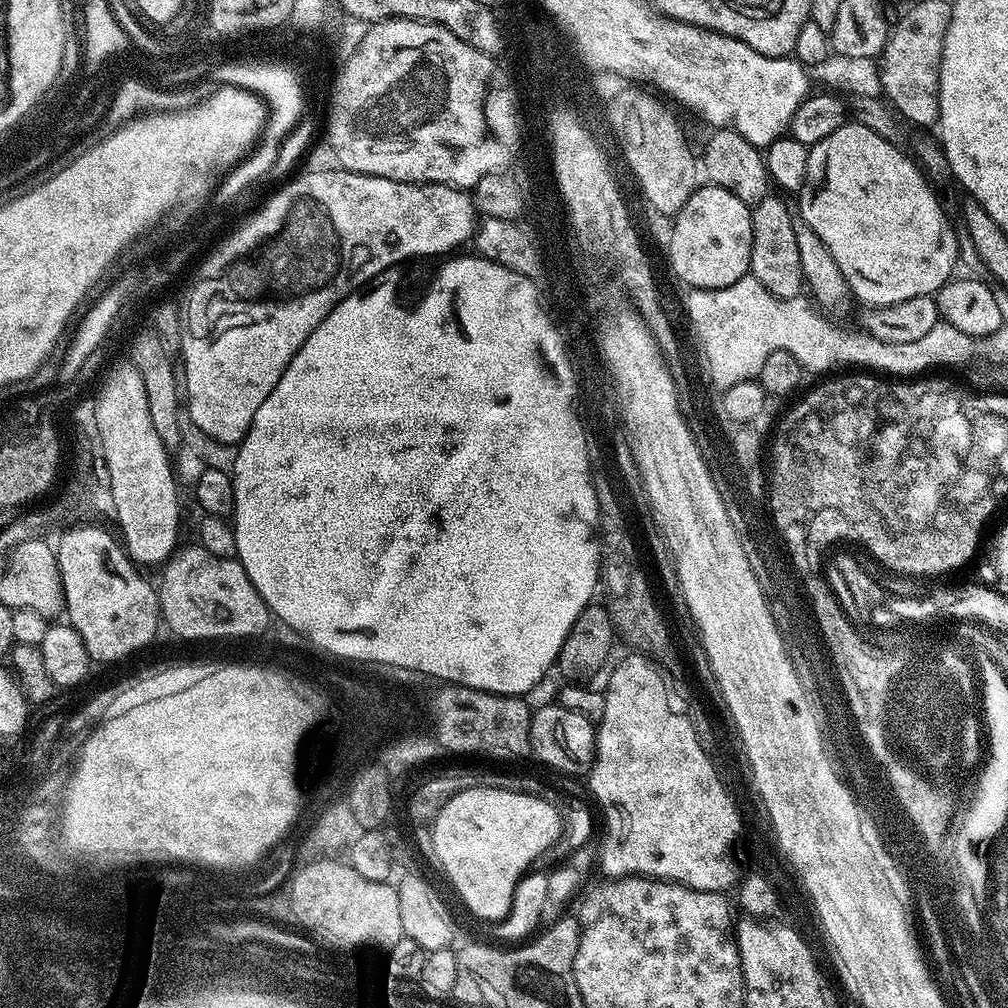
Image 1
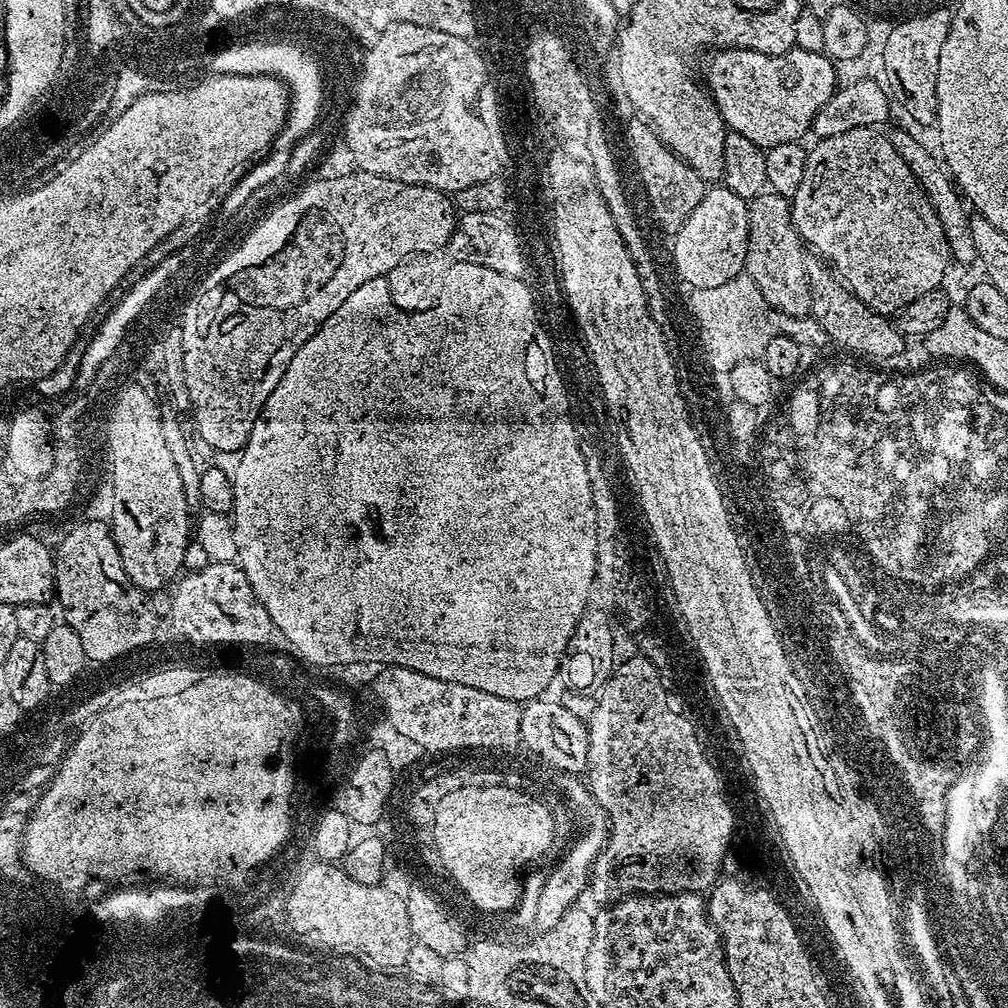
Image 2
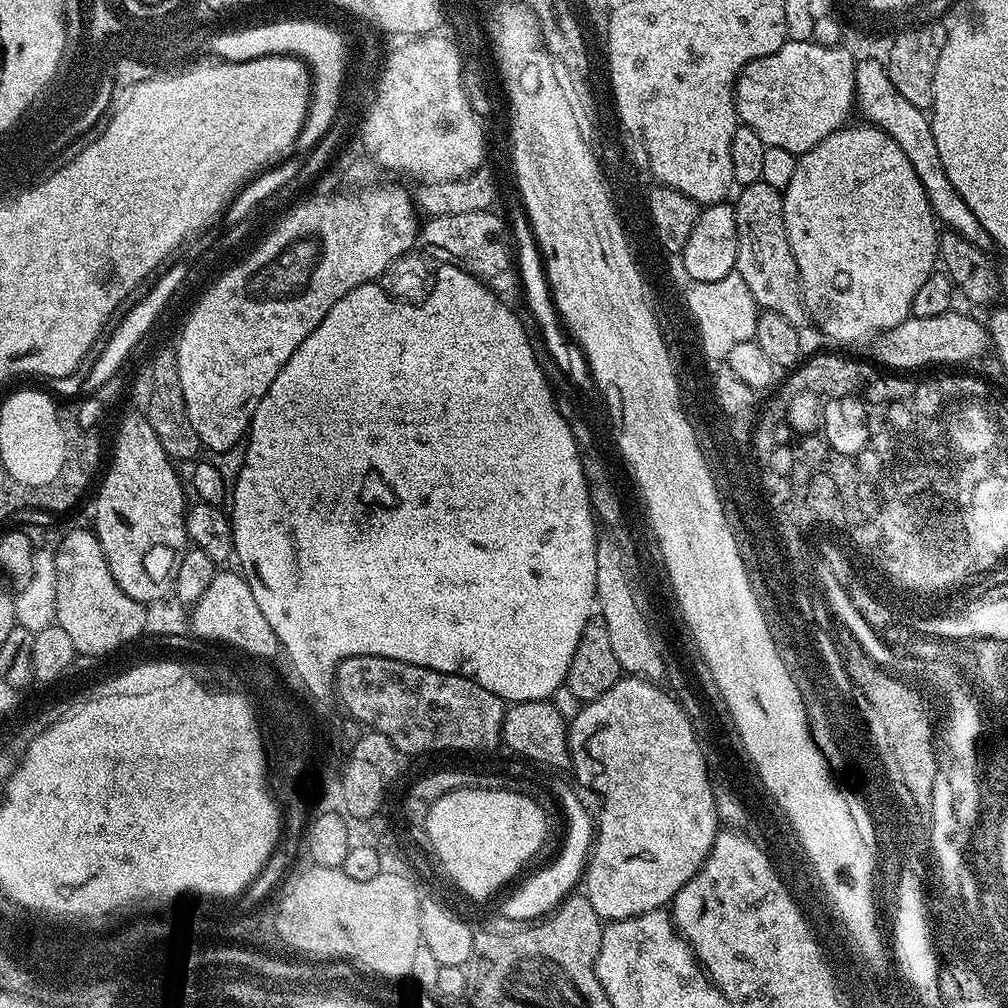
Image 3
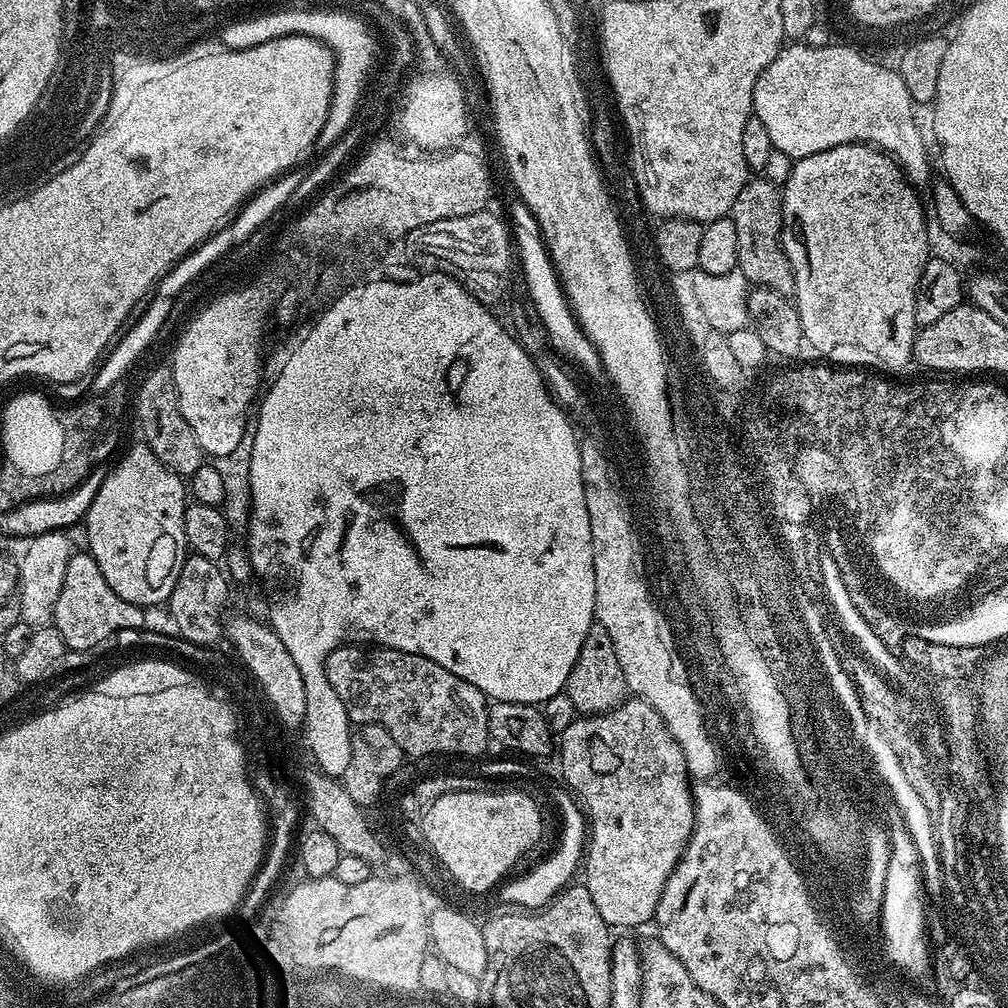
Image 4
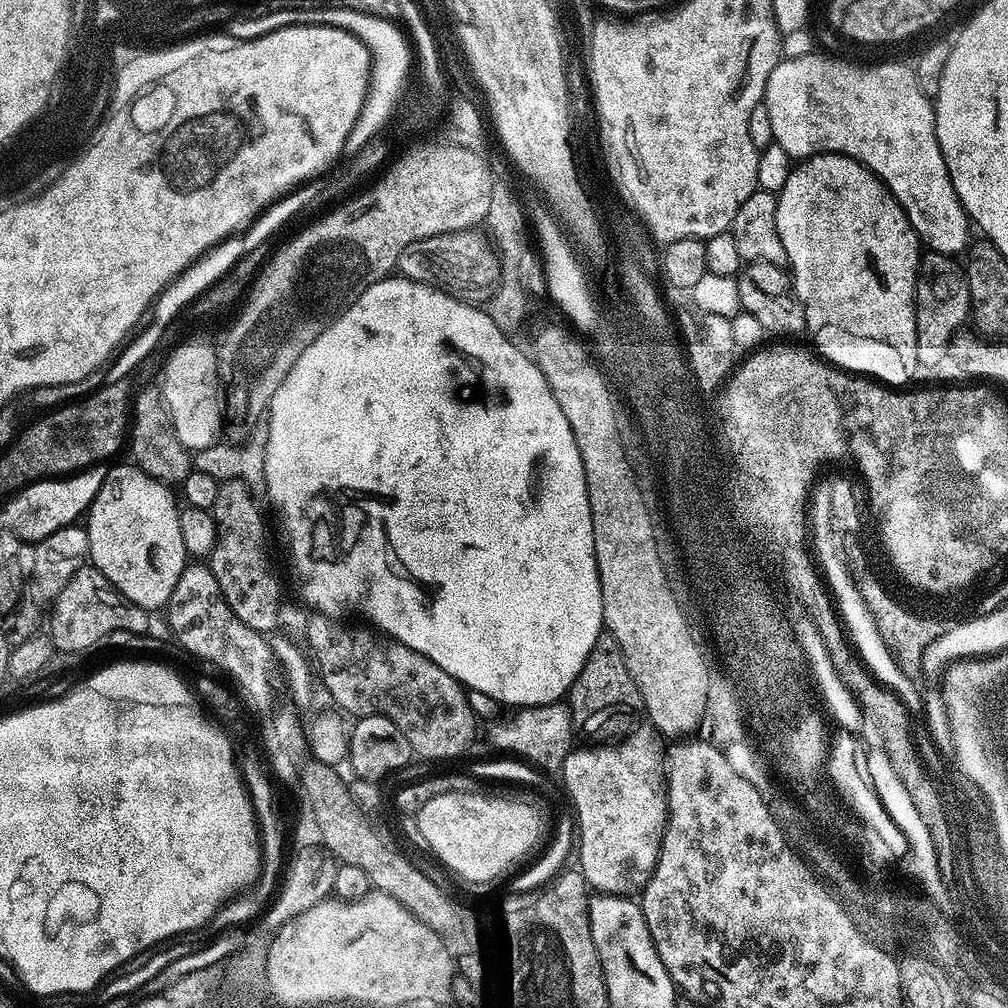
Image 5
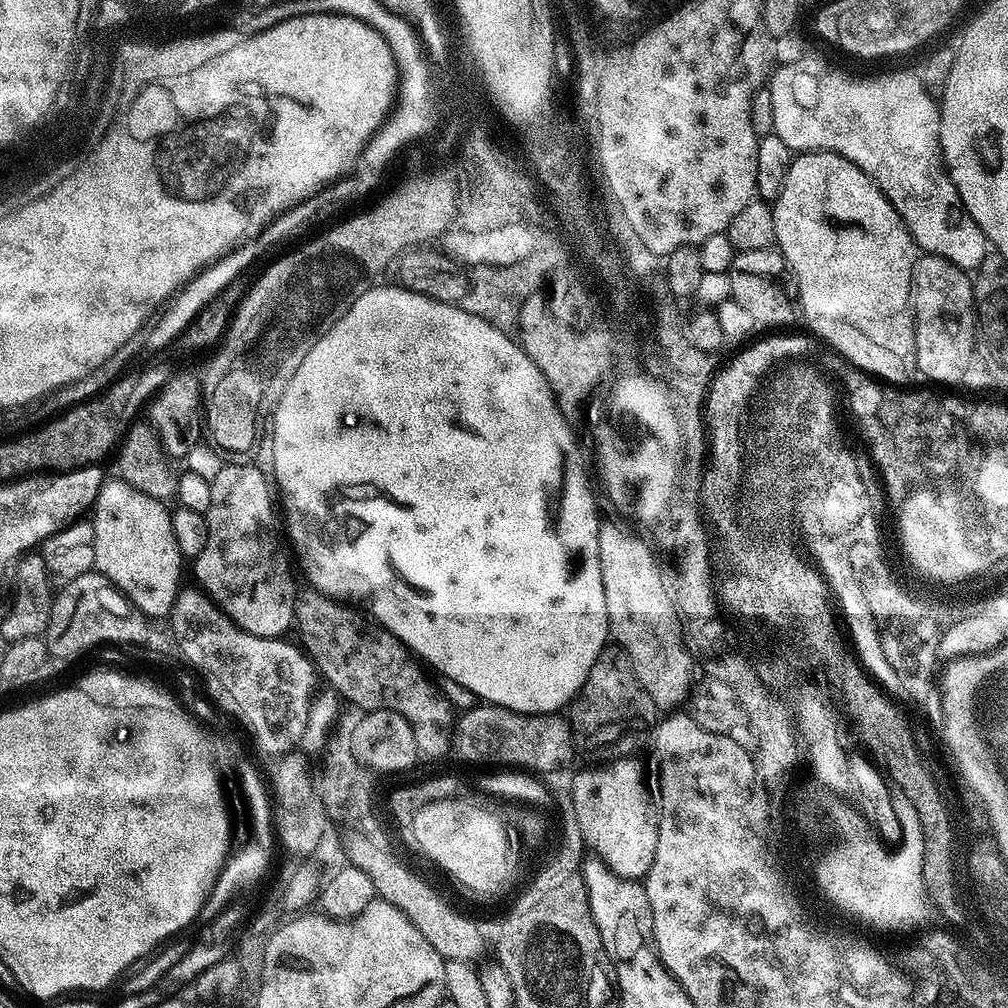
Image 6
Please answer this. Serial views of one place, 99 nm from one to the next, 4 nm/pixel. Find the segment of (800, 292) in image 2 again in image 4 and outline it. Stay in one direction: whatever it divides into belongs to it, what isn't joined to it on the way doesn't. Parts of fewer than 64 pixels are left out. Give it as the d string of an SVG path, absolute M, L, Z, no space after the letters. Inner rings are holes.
M763 178L749 179L746 186L742 186L742 194L734 198L734 206L730 219L734 222L734 230L738 233L738 270L747 278L749 285L778 290L783 296L791 297L796 291L794 286L794 270L786 258L784 248L780 244L782 222L782 202L784 197L777 185Z

